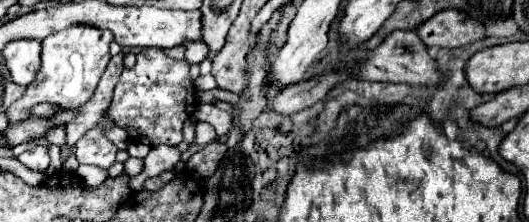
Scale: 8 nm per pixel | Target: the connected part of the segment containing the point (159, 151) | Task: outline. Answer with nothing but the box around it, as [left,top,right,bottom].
[131,145,181,191]

